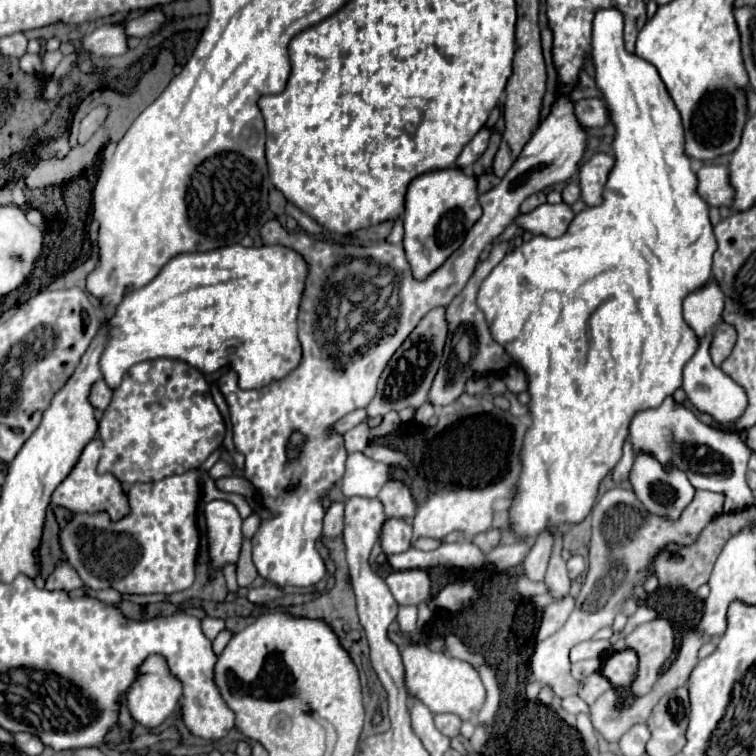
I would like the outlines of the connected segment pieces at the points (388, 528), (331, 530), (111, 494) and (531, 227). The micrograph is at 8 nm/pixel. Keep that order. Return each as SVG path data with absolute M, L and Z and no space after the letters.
M388 519L382 527L380 545L384 553L404 553L410 549L412 527L402 519Z
M332 503L330 509L326 511L326 517L324 517L324 537L334 539L334 537L342 535L342 527L344 527L342 517L344 517L344 505Z
M96 437L82 449L74 469L68 473L68 477L52 493L52 505L62 505L62 507L70 509L72 513L78 513L78 511L96 513L100 509L108 509L112 521L118 521L120 517L124 517L124 513L128 513L128 499L124 497L124 489L122 489L120 481L116 481L116 477L112 477L110 473L100 475L96 471L100 453L102 453L102 445L100 445L100 439Z
M544 203L530 213L524 213L524 215L518 213L514 223L534 235L560 237L560 233L564 233L564 229L568 229L568 221L572 221L572 217L574 217L574 213L568 205Z

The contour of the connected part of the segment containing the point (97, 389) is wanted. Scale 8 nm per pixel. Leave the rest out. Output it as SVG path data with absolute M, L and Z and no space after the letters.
M100 379L100 381L96 381L94 385L92 385L92 389L90 389L90 397L88 397L88 401L96 407L96 409L100 409L100 411L104 411L106 407L108 407L108 401L112 399L112 389L108 389L108 385Z

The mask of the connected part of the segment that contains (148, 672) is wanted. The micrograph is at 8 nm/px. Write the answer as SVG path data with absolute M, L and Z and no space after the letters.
M148 657L148 661L144 661L138 679L134 681L134 685L126 695L132 719L146 729L162 725L174 713L174 709L178 709L180 697L182 697L182 685L180 681L176 681L176 677L172 677L172 673L168 673L168 667L164 665L162 657Z

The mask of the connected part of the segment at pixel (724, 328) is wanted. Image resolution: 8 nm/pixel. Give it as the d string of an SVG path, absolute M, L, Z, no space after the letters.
M716 323L714 337L710 343L710 357L714 365L720 365L736 345L736 331L728 323Z

